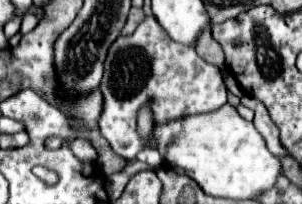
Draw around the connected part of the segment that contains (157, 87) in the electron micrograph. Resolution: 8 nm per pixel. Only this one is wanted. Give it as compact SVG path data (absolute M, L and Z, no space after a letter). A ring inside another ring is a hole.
M145 16L133 34L119 36L113 42L105 58L101 92L101 134L109 140L111 148L125 160L135 160L135 156L145 148L157 150L153 130L147 138L143 138L137 128L139 110L143 106L149 106L155 128L157 124L165 124L179 116L215 112L227 102L227 88L223 76L219 76L219 68L207 64L193 48L173 42L159 26L155 16Z

